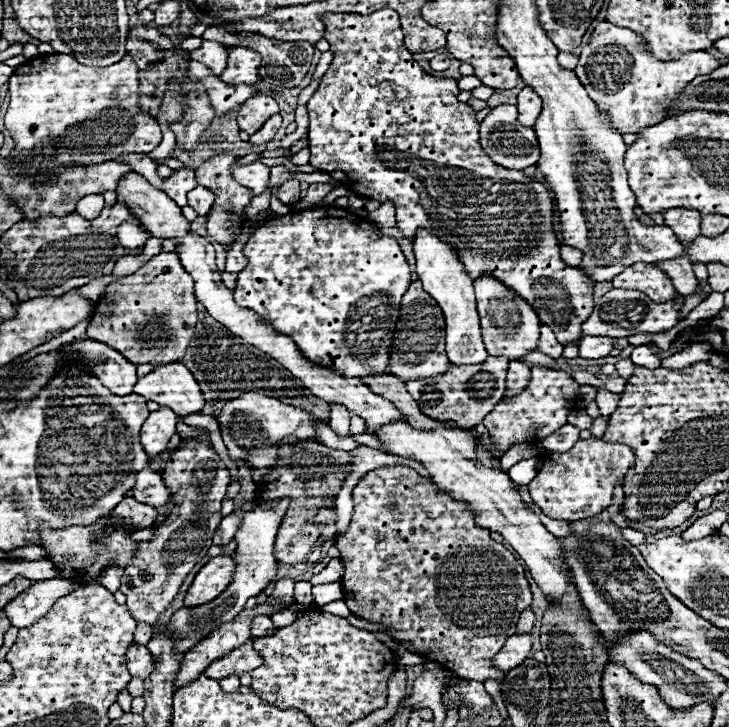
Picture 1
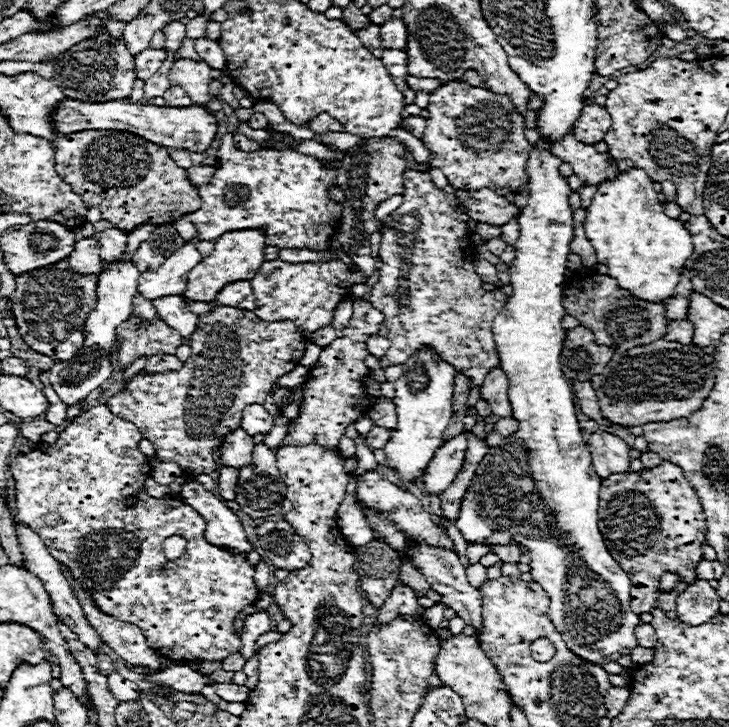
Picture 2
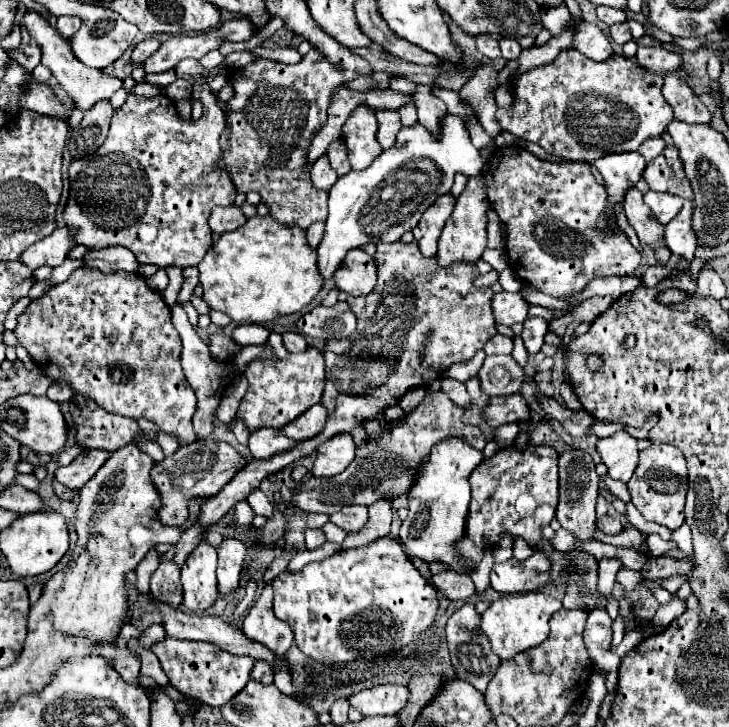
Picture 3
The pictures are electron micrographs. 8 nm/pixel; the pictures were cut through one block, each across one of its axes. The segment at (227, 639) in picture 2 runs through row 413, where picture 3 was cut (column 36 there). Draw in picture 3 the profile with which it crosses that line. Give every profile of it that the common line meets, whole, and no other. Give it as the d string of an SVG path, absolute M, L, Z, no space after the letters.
M30 82L24 88L20 106L26 110L34 110L38 114L46 114L46 116L56 116L56 118L66 118L68 110L54 98L54 92L38 82Z

